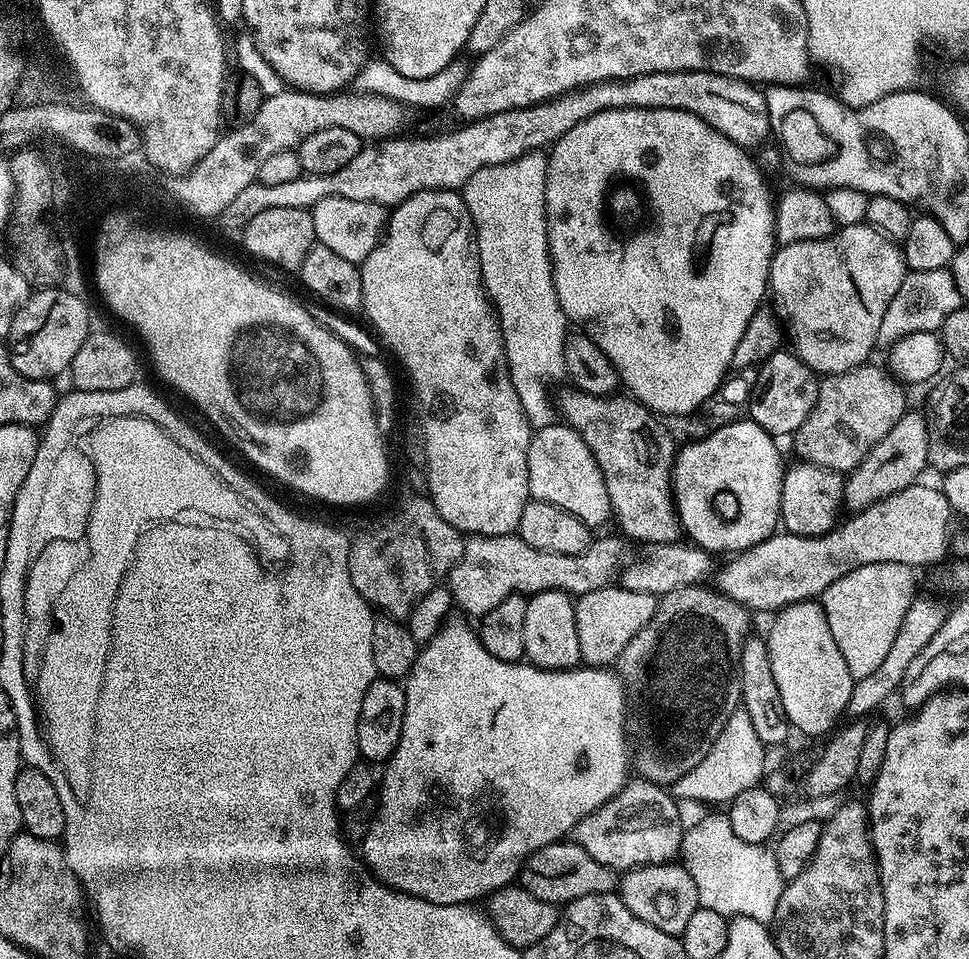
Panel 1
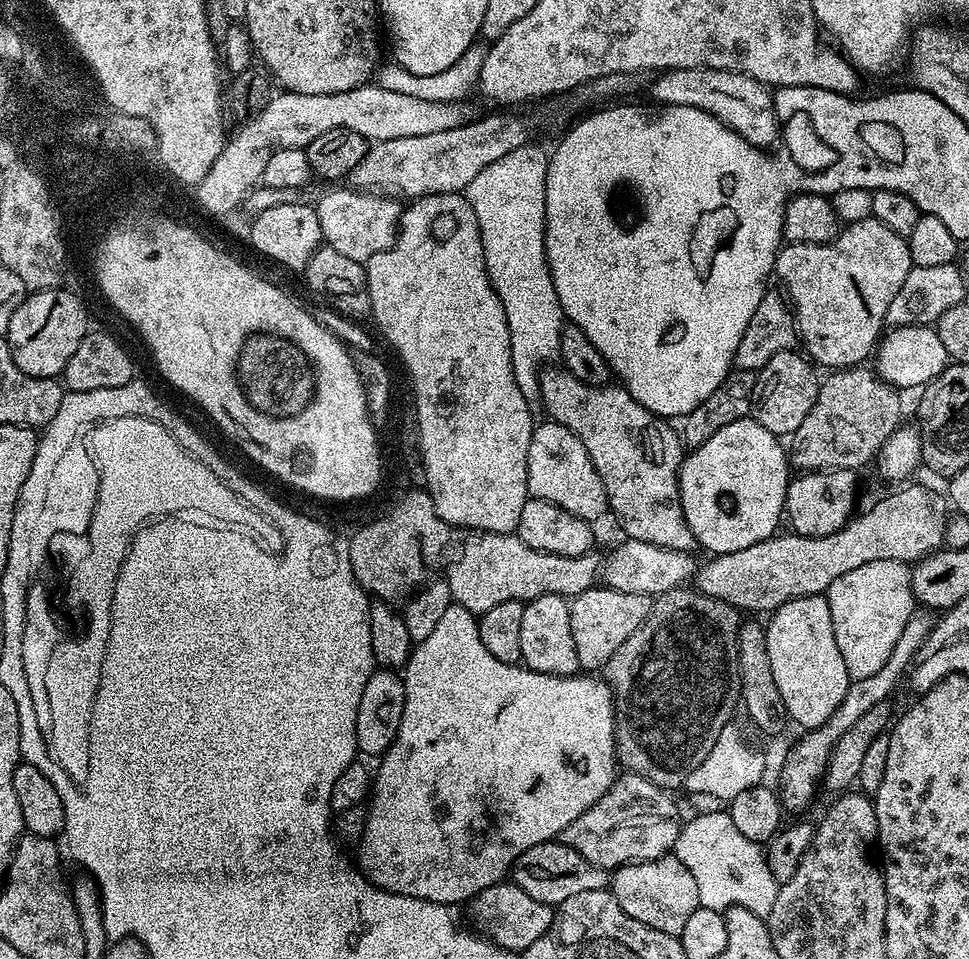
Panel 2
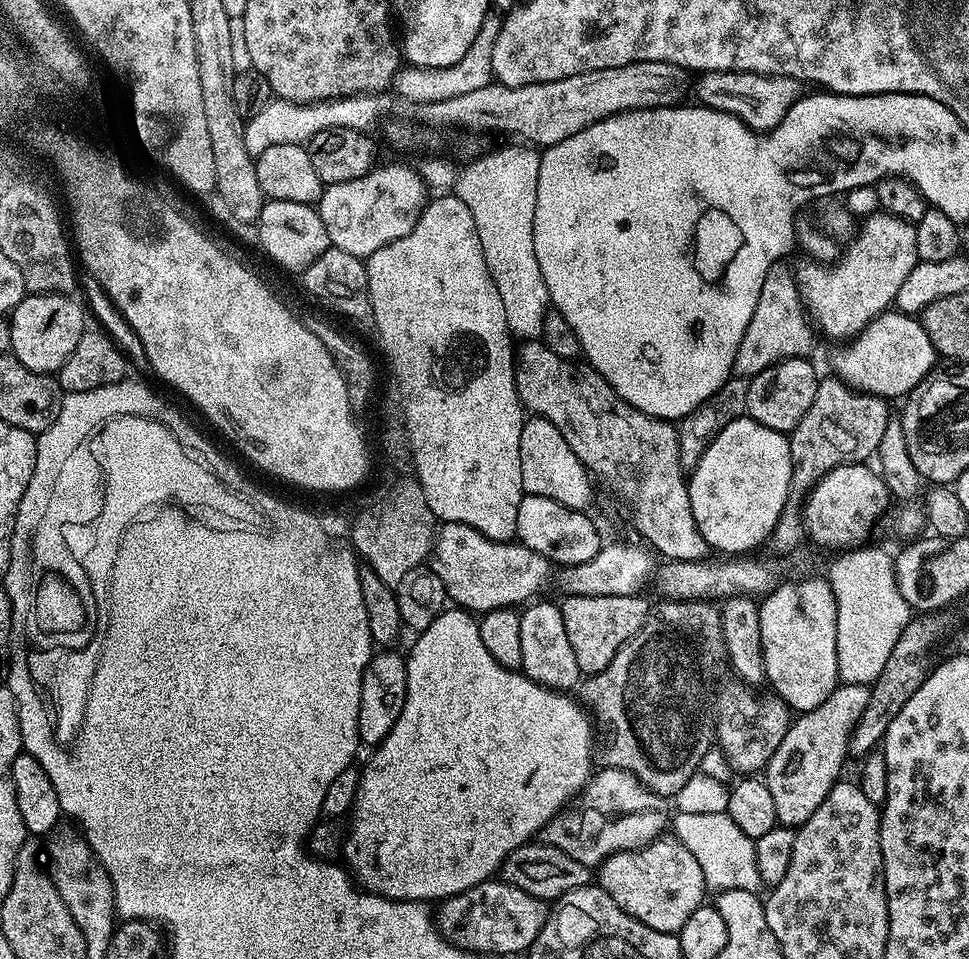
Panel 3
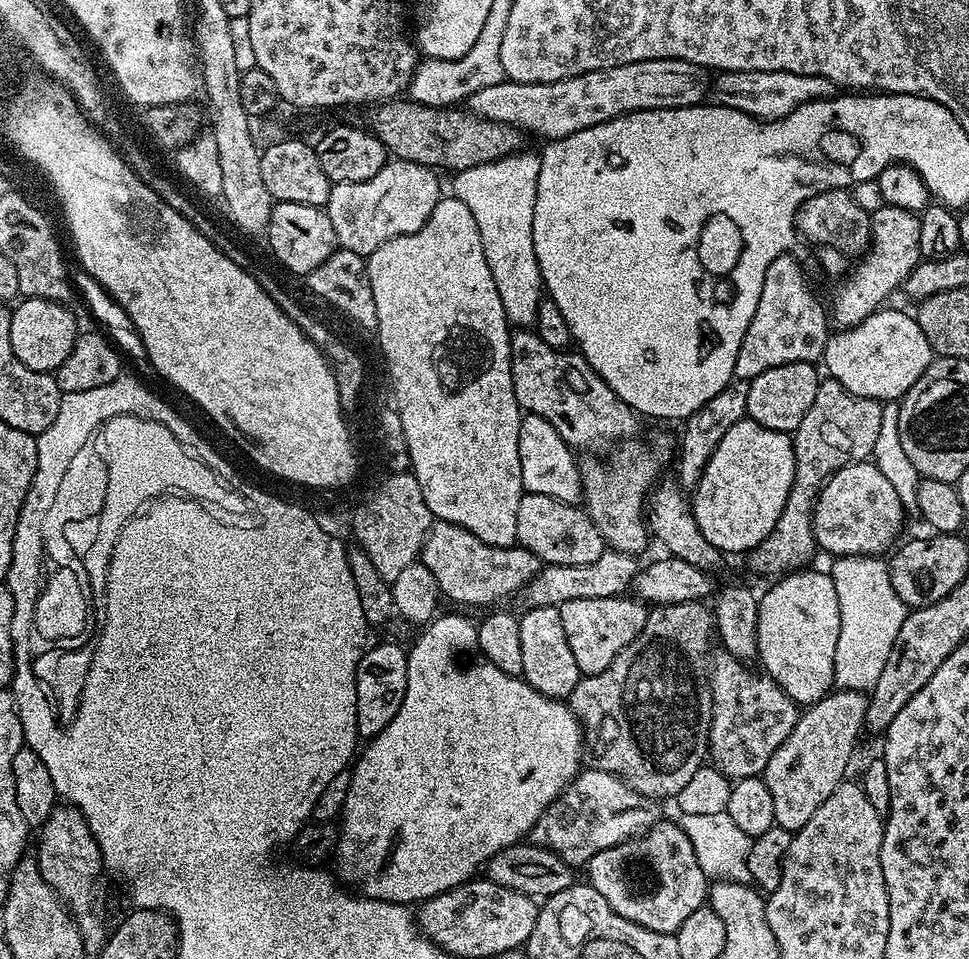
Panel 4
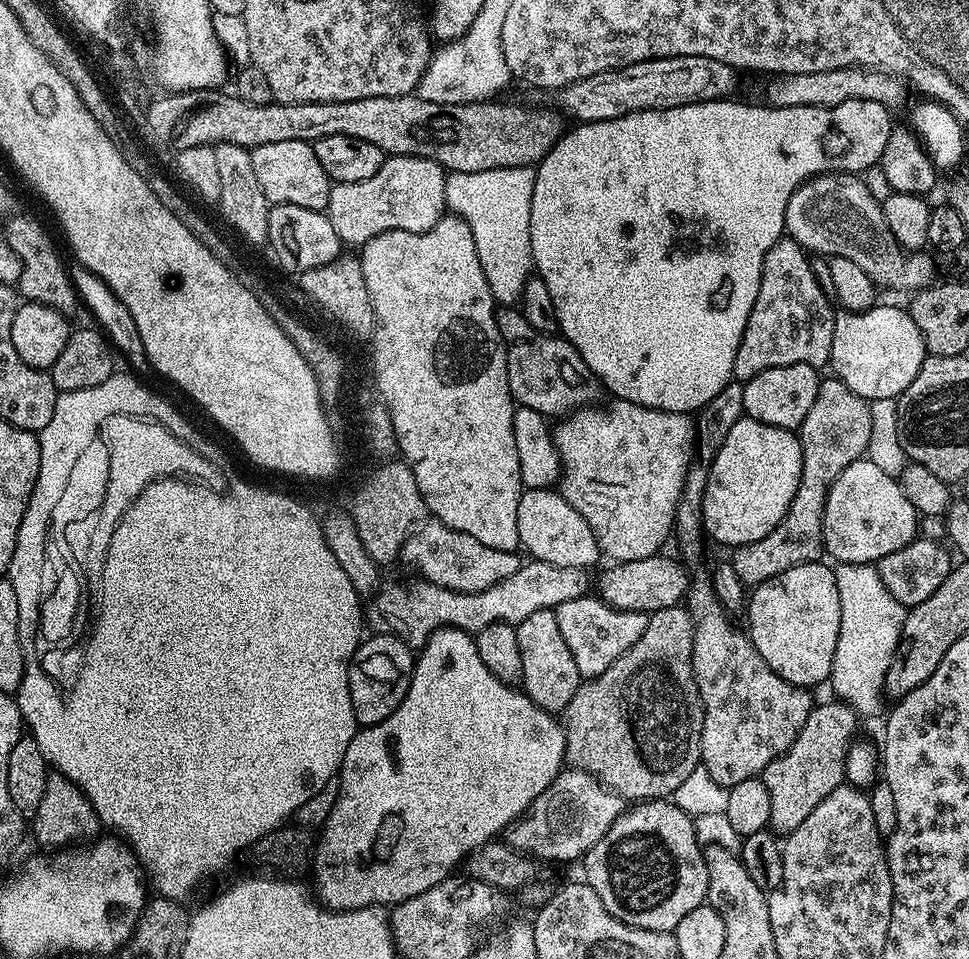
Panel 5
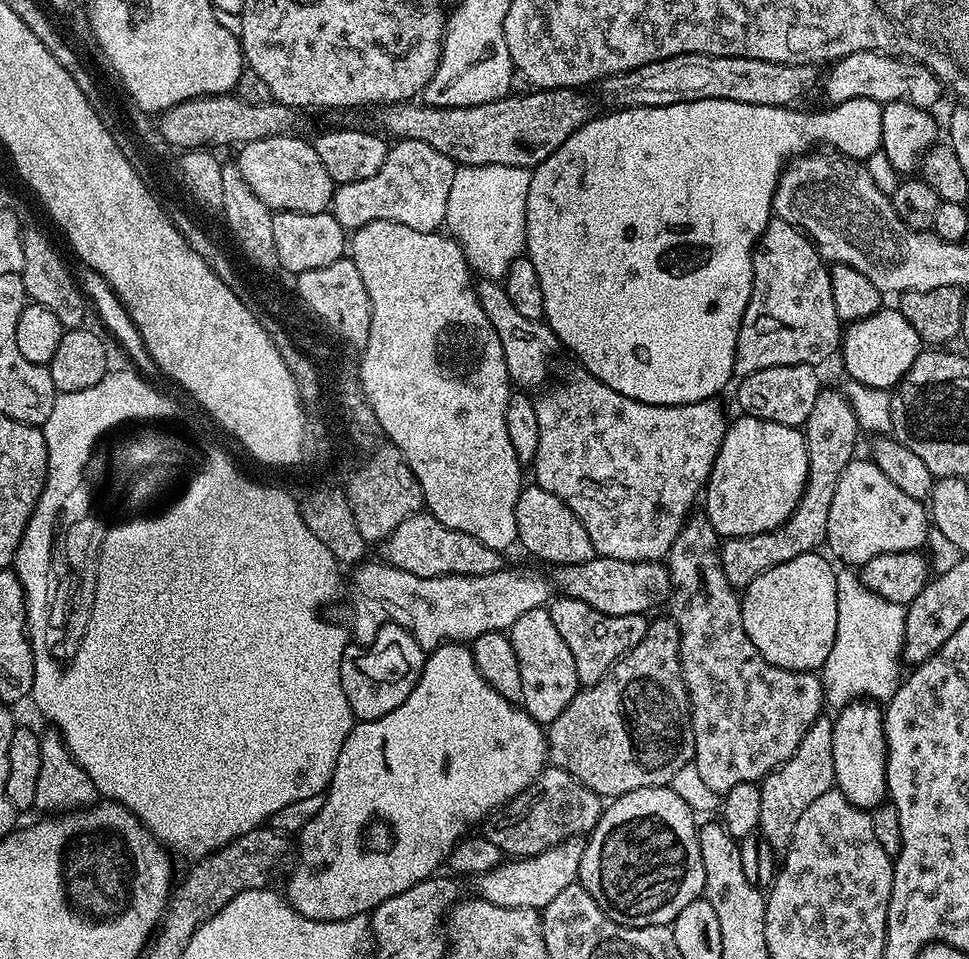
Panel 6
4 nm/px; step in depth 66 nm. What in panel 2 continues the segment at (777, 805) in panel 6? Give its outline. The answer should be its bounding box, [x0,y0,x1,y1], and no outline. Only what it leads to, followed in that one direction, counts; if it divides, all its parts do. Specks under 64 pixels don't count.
[778,610,934,812]

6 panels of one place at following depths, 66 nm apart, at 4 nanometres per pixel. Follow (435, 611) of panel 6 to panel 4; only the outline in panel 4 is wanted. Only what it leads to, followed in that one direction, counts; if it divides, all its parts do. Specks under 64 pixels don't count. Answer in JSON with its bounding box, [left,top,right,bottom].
[524,550,638,608]

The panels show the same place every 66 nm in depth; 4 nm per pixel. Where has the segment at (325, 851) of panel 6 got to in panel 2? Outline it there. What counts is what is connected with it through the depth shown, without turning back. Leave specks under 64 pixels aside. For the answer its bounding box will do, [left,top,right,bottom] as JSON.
[358,602,618,906]

